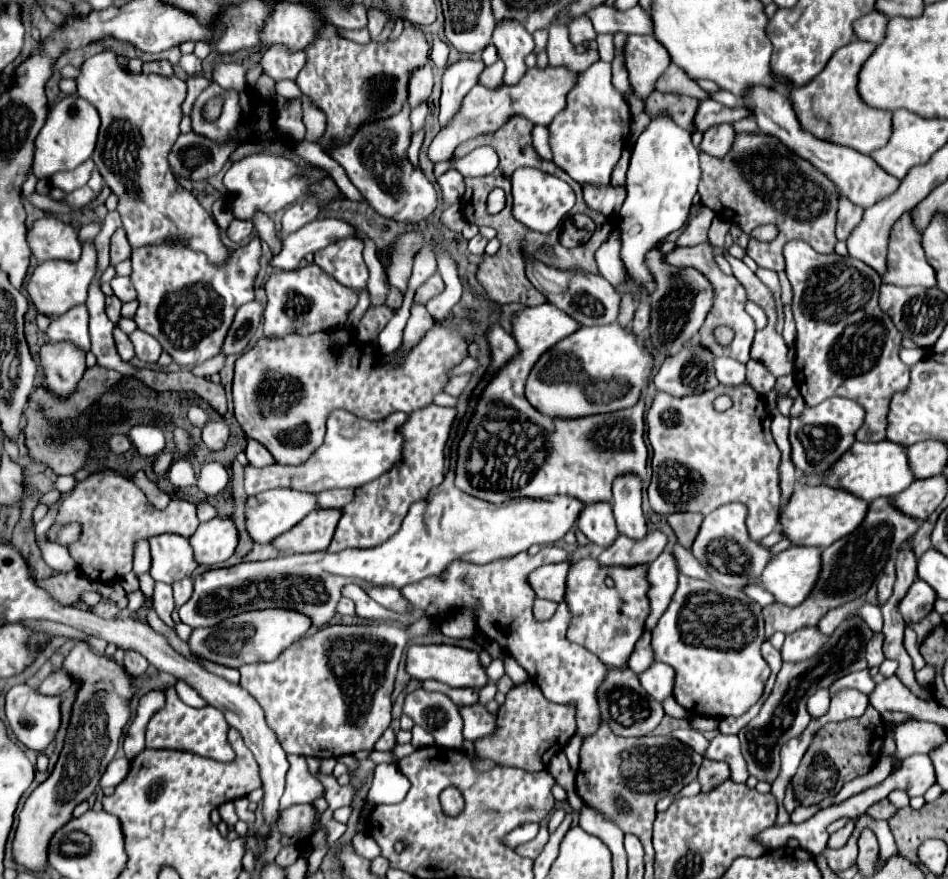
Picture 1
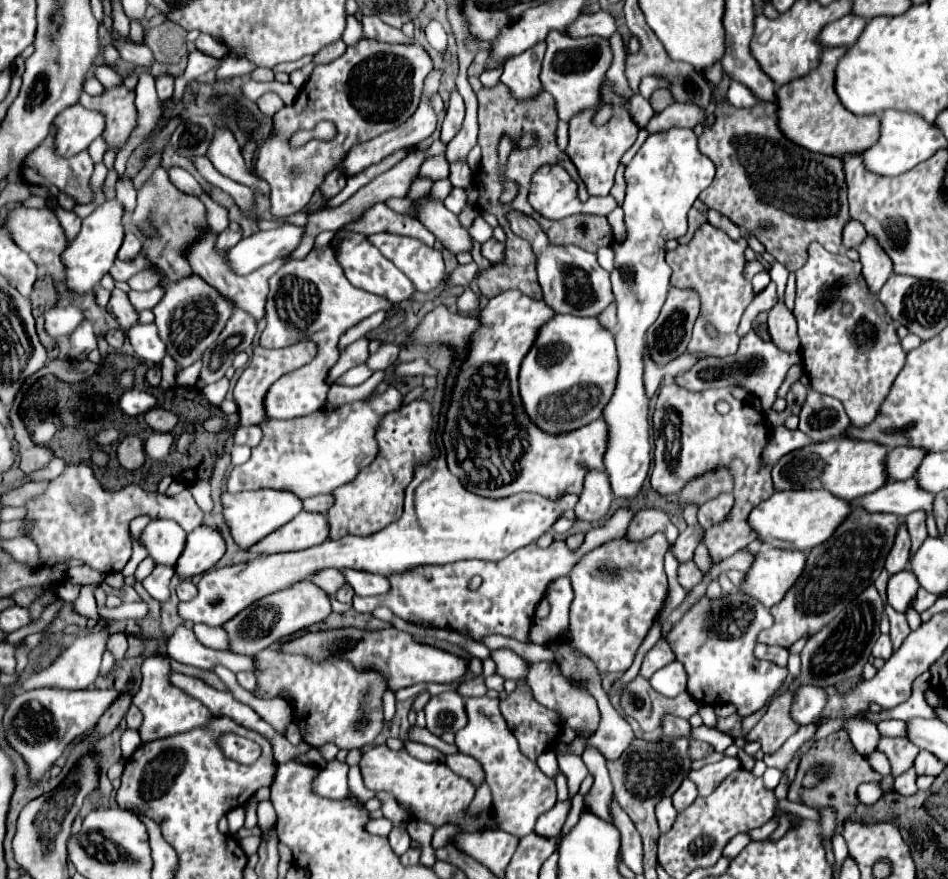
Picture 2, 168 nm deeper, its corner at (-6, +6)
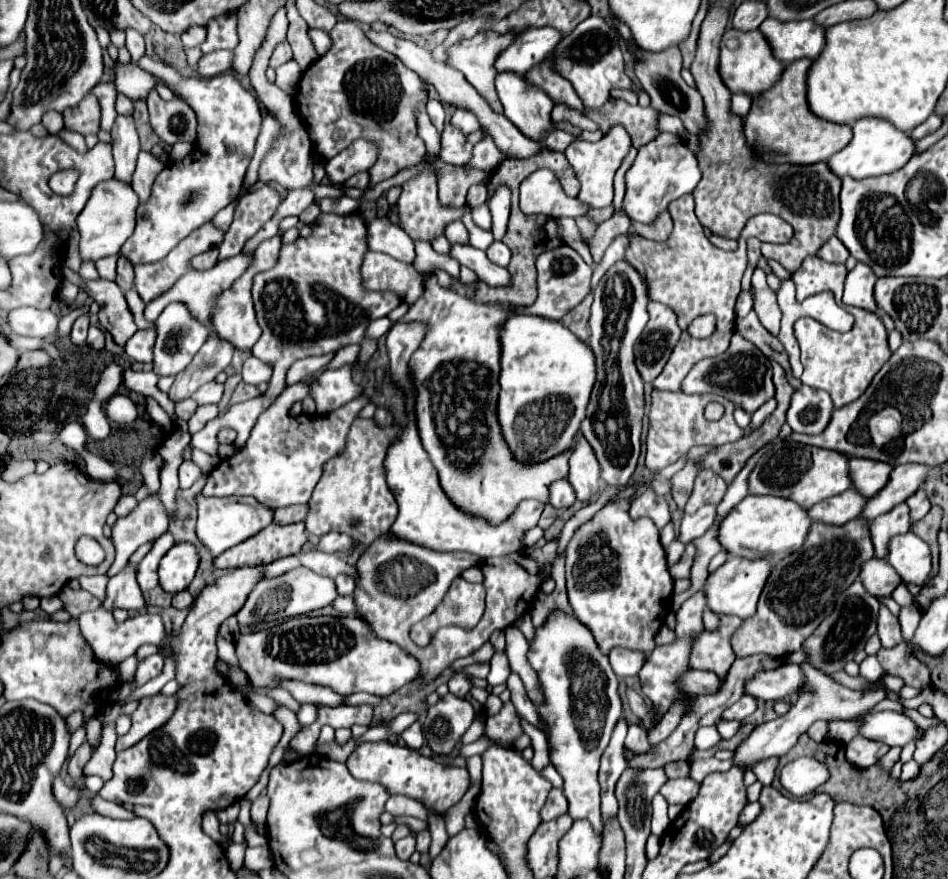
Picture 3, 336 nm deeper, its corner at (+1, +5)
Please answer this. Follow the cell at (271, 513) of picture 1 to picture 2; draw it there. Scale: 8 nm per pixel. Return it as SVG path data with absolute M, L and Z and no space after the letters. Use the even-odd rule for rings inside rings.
M257 489L257 491L241 491L241 493L223 493L225 519L231 527L233 539L241 547L251 547L269 533L277 531L285 523L289 523L295 515L303 511L303 501L291 491L279 489Z

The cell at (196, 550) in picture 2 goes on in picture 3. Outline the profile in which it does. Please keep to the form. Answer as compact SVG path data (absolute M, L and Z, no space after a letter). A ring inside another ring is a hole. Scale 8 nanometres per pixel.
M188 542L174 544L160 560L158 576L162 590L170 594L178 594L186 590L196 574L196 568L198 568L196 548Z

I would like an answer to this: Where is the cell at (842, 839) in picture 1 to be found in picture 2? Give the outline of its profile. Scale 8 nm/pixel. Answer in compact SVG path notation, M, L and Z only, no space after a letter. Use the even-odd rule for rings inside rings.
M868 782L858 787L857 796L861 803L870 806L883 796L883 791L881 791L877 783L878 782Z

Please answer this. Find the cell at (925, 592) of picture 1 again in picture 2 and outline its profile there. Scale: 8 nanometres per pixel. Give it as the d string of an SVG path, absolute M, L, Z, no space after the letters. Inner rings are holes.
M901 571L897 575L891 575L889 585L887 585L887 601L891 607L895 607L897 611L905 613L913 599L917 597L919 591L919 581L913 575L913 571Z

